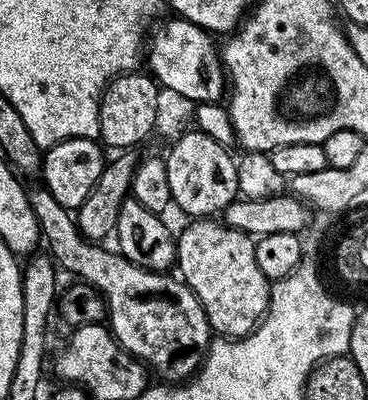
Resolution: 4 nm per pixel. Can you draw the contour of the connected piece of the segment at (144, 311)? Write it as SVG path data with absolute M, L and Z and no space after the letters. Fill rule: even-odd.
M45 187L30 189L28 196L30 206L38 220L38 232L50 244L49 256L63 270L67 269L77 280L86 282L87 285L96 287L102 292L102 297L106 301L106 315L108 318L108 328L113 333L114 338L131 353L138 358L143 365L154 369L159 373L161 380L166 383L182 383L194 376L202 367L202 360L206 357L206 349L212 340L212 330L206 312L201 303L196 299L196 295L186 286L186 282L177 276L170 277L169 272L154 273L151 269L141 269L138 265L133 265L127 257L122 256L117 251L102 249L101 244L91 243L78 232L78 222L72 216L71 210L60 207L56 199Z

